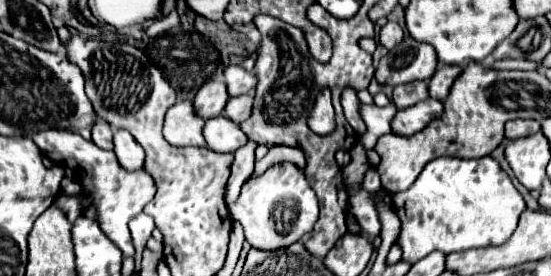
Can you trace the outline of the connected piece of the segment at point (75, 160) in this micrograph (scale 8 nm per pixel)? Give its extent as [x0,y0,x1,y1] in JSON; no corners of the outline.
[31,129,155,257]

